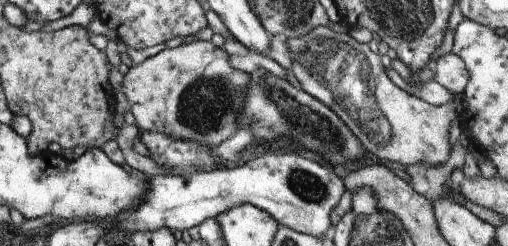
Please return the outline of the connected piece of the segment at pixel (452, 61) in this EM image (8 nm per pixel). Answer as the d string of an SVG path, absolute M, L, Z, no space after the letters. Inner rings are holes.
M450 51L441 53L433 62L435 81L454 95L465 92L469 84L469 70L462 58Z

